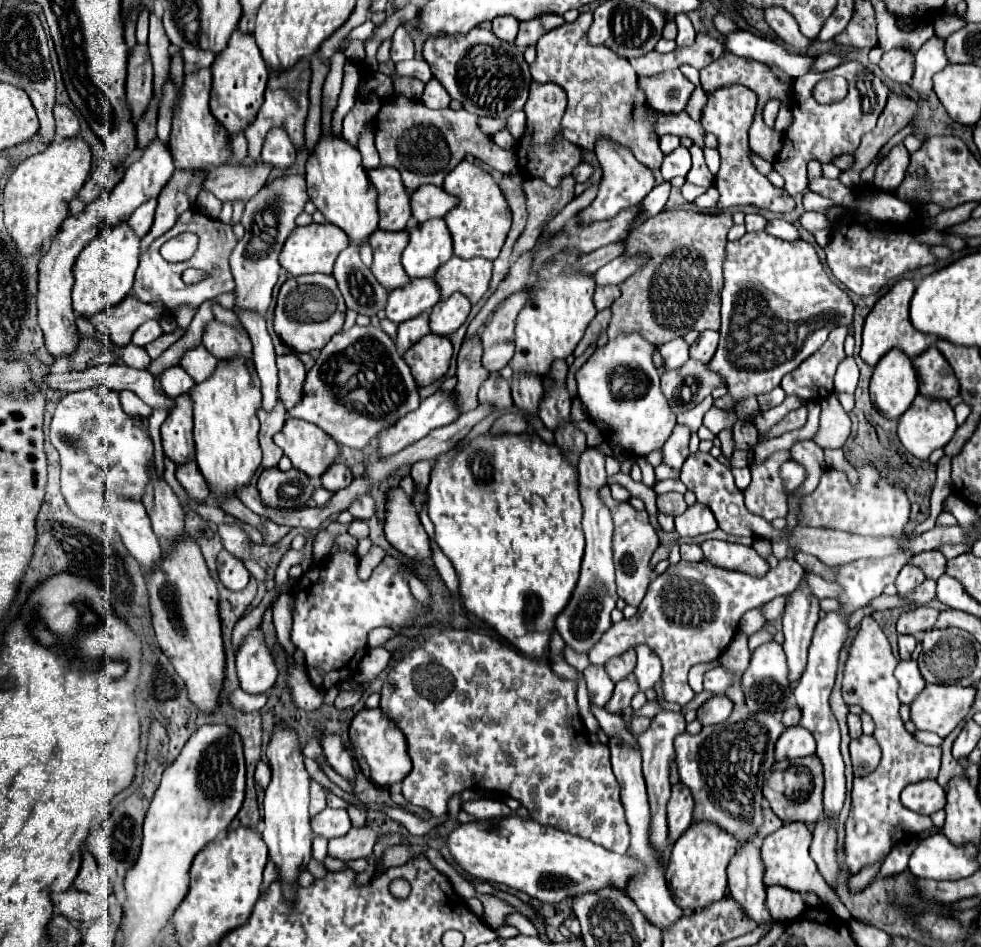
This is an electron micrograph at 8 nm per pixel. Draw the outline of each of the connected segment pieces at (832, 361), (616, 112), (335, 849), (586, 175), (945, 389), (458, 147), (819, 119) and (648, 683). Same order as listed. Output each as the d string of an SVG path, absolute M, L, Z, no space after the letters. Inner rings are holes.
M837 326L831 330L827 342L807 360L803 360L793 372L789 372L781 388L787 396L799 396L801 400L823 400L833 394L833 376L837 366L845 360L843 342L847 336L847 326Z
M583 12L573 24L563 24L539 38L537 60L531 64L533 80L539 84L555 82L565 88L569 106L565 124L561 120L561 136L565 132L567 142L581 146L583 150L593 150L599 136L609 136L627 146L643 166L657 172L663 162L663 152L649 122L651 108L637 88L637 74L629 60L617 56L613 50L587 44L585 32L592 21L593 13Z
M369 826L351 828L351 834L329 840L329 856L337 858L341 862L367 858L373 854L375 840L377 840L377 836Z
M581 162L581 164L573 170L573 178L575 178L575 182L579 182L579 184L585 184L585 182L591 178L591 174L593 174L593 168L591 168L589 164L585 164L585 162Z
M931 346L923 354L913 358L913 366L919 374L919 392L935 398L953 398L959 394L959 380L953 374L943 354Z
M397 96L393 102L389 100L381 106L375 120L375 146L381 156L381 166L397 168L409 192L415 192L423 184L443 186L445 176L467 155L479 158L503 174L509 174L517 166L515 152L495 146L493 140L479 130L477 116L467 110L431 110L419 100Z
M843 62L829 72L821 72L821 74L809 72L805 76L795 78L795 82L793 82L793 102L791 102L793 124L787 128L783 148L777 154L777 160L773 162L773 168L785 178L785 190L791 196L797 196L803 190L807 190L807 162L811 158L819 158L821 162L831 162L839 154L853 154L857 150L859 142L861 142L861 136L875 128L875 122L885 108L887 96L889 96L889 90L881 82L881 78L871 74L869 70L865 70L859 62ZM863 72L865 72L867 92L861 92L857 88L859 76L863 76ZM835 74L845 76L849 80L849 94L841 102L827 104L827 106L815 102L815 98L813 98L815 84L819 80L835 76Z
M641 646L635 652L637 652L635 678L637 678L639 690L647 692L647 690L655 688L657 680L661 678L661 662L659 662L659 658L655 658L655 654L651 654L651 650L647 650L647 646Z

